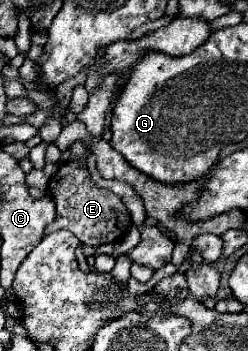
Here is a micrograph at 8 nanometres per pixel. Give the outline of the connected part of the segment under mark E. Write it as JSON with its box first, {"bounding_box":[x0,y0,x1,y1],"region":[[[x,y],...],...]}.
{"bounding_box":[44,159,132,247],"region":[[[82,159],[60,163],[48,183],[48,191],[56,203],[56,217],[48,225],[48,229],[44,229],[44,235],[60,231],[60,229],[68,229],[80,239],[82,245],[98,247],[104,243],[118,241],[120,237],[126,235],[128,227],[132,225],[130,213],[126,211],[122,199],[108,189],[100,189],[92,181]]]}

